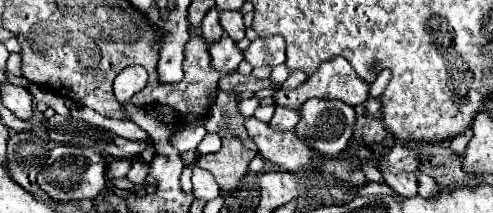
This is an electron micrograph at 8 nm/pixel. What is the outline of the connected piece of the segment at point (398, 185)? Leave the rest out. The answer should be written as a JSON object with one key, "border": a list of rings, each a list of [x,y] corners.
{"border":[[[384,171],[384,181],[398,193],[398,195],[416,195],[418,193],[418,179],[416,173],[390,173]]]}

